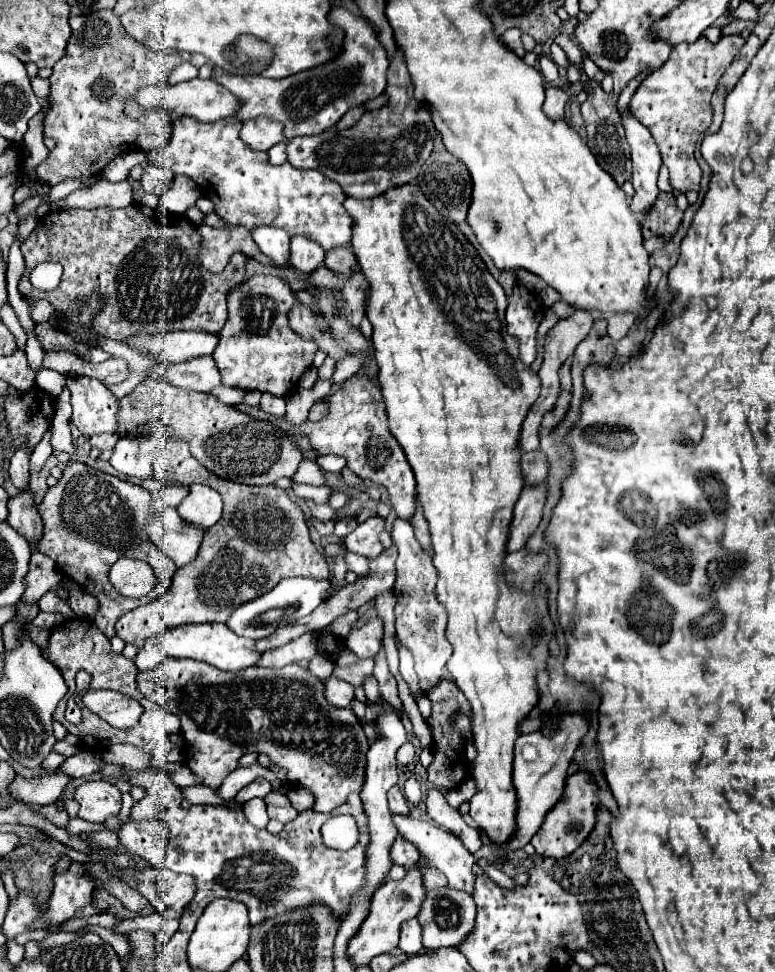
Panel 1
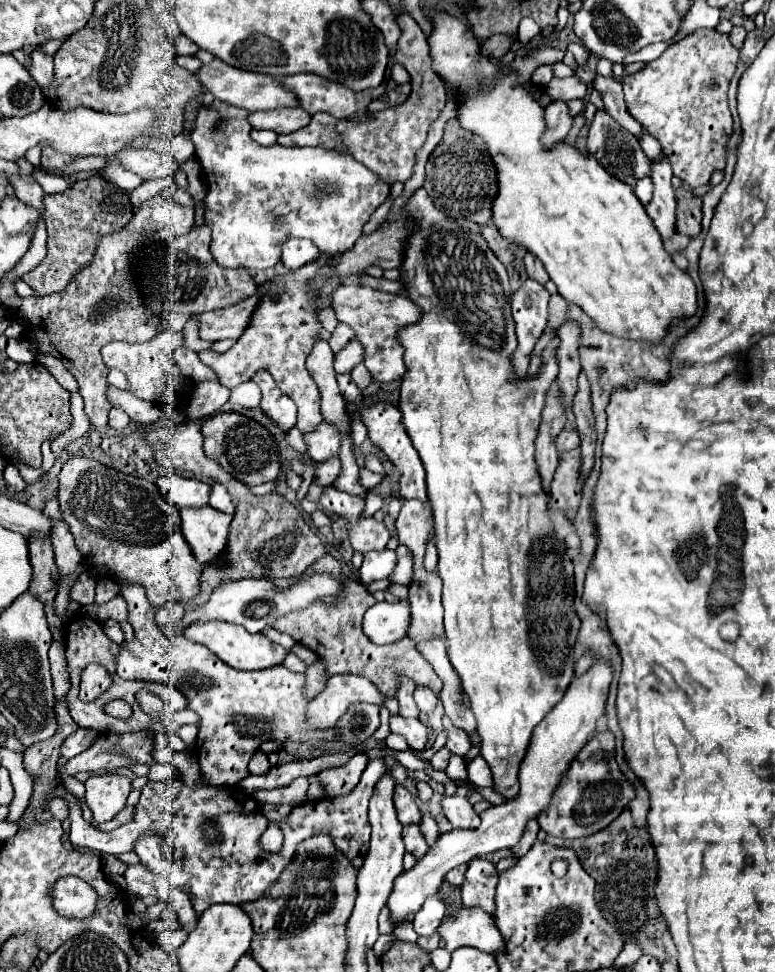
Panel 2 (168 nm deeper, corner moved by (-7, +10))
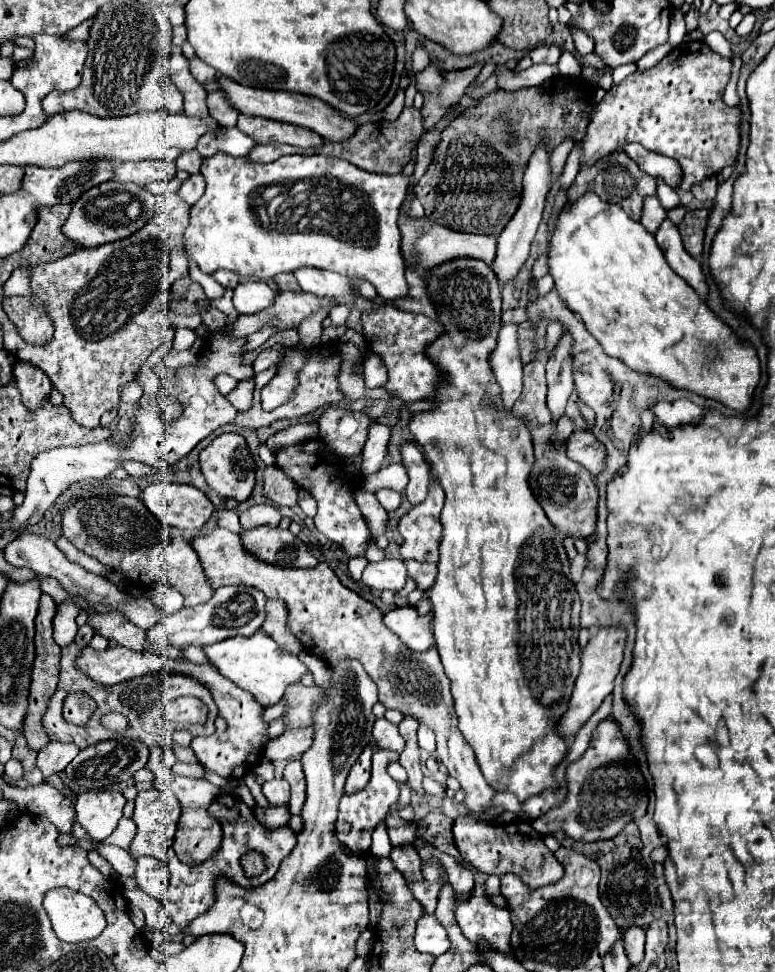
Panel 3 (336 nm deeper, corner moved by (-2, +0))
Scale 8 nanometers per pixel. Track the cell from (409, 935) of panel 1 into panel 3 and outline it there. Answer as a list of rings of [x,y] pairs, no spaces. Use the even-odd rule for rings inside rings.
[[[424,912],[424,916],[418,920],[414,942],[418,952],[428,952],[432,956],[440,956],[446,950],[450,950],[450,940],[446,930],[438,924],[436,916],[428,912]]]

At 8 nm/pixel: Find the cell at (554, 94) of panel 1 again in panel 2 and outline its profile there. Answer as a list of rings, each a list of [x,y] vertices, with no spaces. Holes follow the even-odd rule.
[[[553,100],[545,108],[545,118],[547,118],[547,132],[543,134],[543,144],[551,146],[551,142],[555,144],[563,140],[571,128],[571,114],[567,102]]]

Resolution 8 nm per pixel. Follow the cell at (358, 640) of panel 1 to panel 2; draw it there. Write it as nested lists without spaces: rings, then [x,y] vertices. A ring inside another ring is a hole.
[[[401,600],[395,604],[377,602],[363,618],[363,632],[373,644],[391,644],[407,634],[409,626],[409,602]]]

